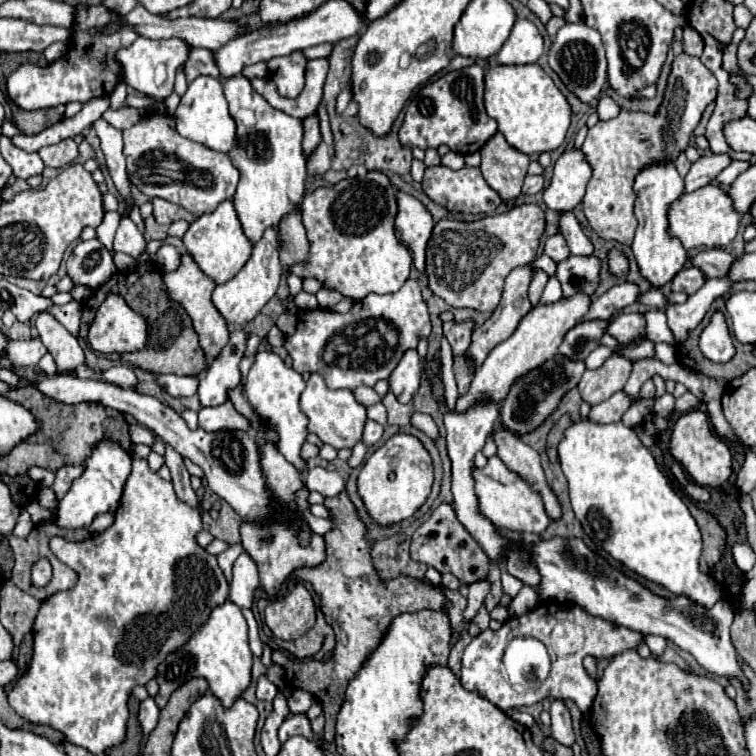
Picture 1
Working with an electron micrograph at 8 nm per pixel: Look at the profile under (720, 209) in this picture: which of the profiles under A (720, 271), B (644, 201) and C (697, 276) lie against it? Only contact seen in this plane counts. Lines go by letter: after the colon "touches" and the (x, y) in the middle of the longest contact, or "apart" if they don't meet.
A: touches (712, 248)
B: touches (669, 224)
C: apart

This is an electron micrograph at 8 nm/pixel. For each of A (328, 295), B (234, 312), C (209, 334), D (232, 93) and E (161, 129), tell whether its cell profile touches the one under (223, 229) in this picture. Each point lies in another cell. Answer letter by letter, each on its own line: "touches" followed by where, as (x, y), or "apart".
A: apart
B: touches (240, 270)
C: touches (199, 267)
D: touches (241, 223)
E: touches (217, 206)

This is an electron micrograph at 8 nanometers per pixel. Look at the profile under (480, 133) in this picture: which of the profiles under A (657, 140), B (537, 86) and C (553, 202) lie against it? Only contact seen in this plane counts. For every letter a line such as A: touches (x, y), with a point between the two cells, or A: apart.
A: apart
B: touches (484, 104)
C: apart

